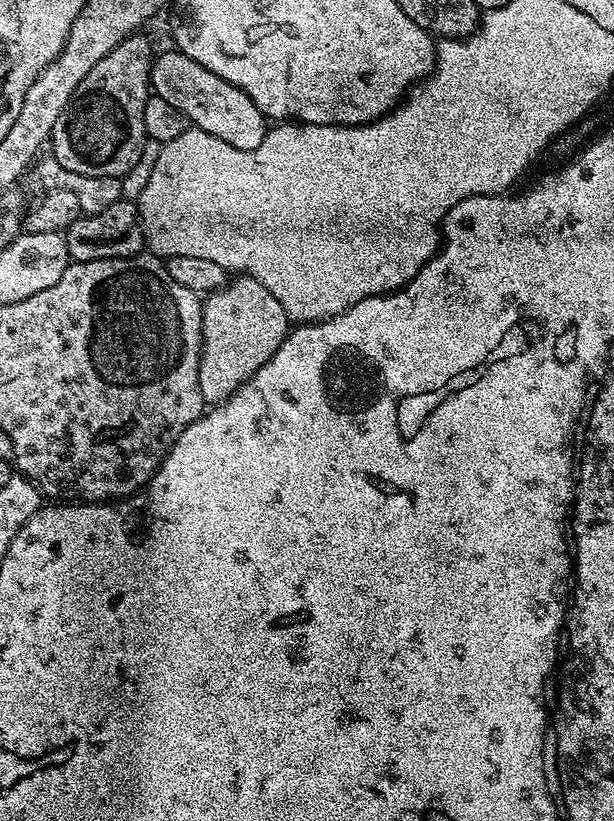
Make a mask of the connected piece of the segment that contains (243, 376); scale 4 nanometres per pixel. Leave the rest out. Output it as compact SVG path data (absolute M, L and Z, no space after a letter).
M240 274L223 288L209 292L202 304L204 342L200 351L198 386L205 405L223 404L272 358L288 337L290 321L282 302L254 278Z

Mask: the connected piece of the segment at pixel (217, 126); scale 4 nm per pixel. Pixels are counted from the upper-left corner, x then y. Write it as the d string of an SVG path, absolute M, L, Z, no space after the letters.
M178 50L171 51L162 55L159 53L153 61L152 73L149 76L153 93L183 114L193 127L221 138L235 149L248 151L262 146L268 120L258 110L258 106L254 105L250 96Z

